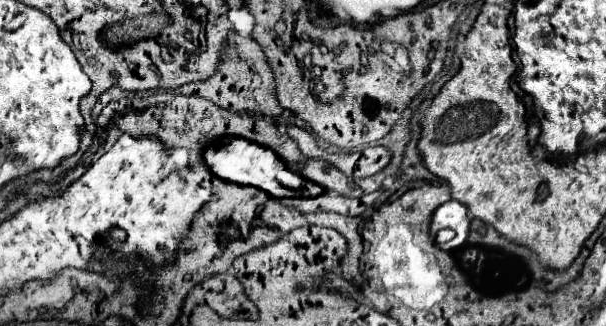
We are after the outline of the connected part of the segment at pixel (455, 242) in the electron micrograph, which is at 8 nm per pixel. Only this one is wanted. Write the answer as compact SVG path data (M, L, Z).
M451 199L451 201L443 203L441 207L437 207L433 217L431 217L429 235L435 237L439 229L453 229L455 231L455 237L449 243L439 245L439 249L451 251L451 249L461 247L465 243L465 239L467 239L467 233L469 233L469 217L467 217L465 205Z

